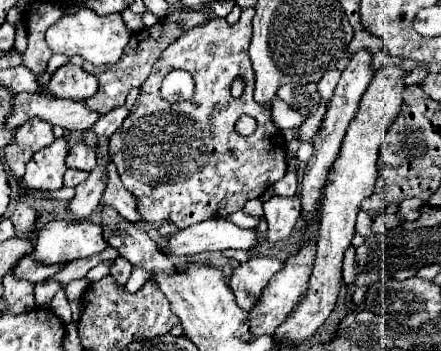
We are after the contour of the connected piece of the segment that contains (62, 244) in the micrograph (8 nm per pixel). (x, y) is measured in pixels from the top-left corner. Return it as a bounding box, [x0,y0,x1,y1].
[33,220,107,264]

